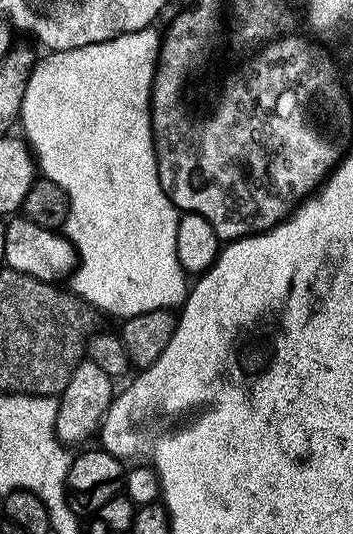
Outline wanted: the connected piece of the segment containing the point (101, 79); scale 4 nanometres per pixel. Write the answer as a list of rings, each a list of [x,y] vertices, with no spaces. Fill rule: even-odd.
[[[154,26],[141,28],[135,32],[112,38],[108,42],[80,46],[76,50],[50,52],[47,60],[39,59],[31,70],[27,89],[24,90],[20,115],[20,126],[22,124],[23,132],[21,135],[36,161],[37,171],[55,183],[67,198],[64,236],[76,257],[76,267],[72,272],[72,280],[74,276],[72,292],[99,313],[107,312],[110,316],[118,316],[117,318],[135,316],[162,308],[179,307],[185,303],[188,291],[188,273],[180,266],[180,258],[176,258],[176,226],[180,213],[178,207],[168,198],[168,194],[164,194],[164,190],[160,186],[158,153],[154,150],[154,125],[150,123],[150,91],[154,85],[154,69],[158,67],[158,49],[160,47],[160,32],[159,29],[158,32],[156,29],[157,27]]]

